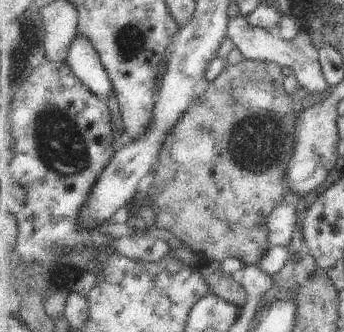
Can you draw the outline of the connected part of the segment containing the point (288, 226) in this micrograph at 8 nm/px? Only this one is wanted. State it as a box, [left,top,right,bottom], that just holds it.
[269,203,298,247]

